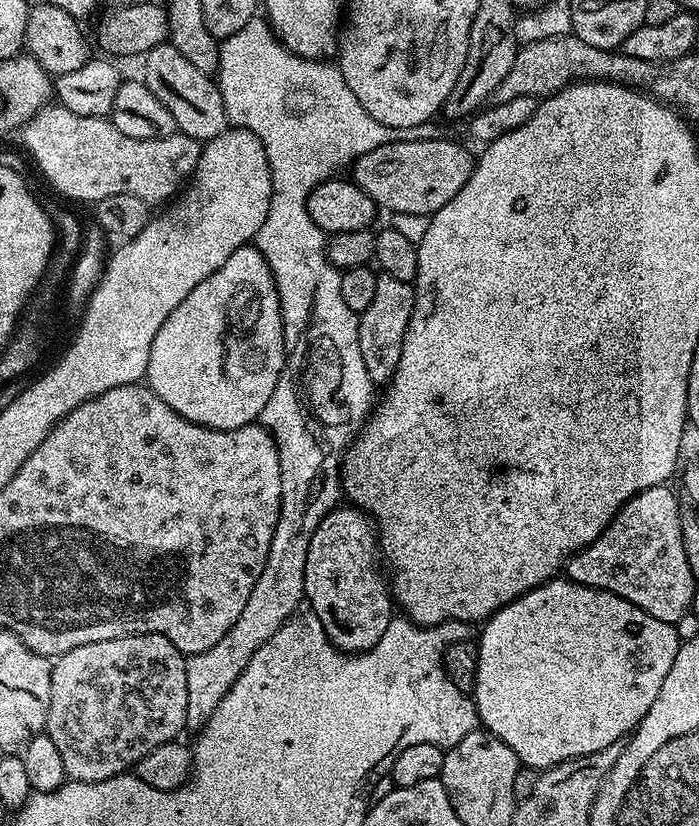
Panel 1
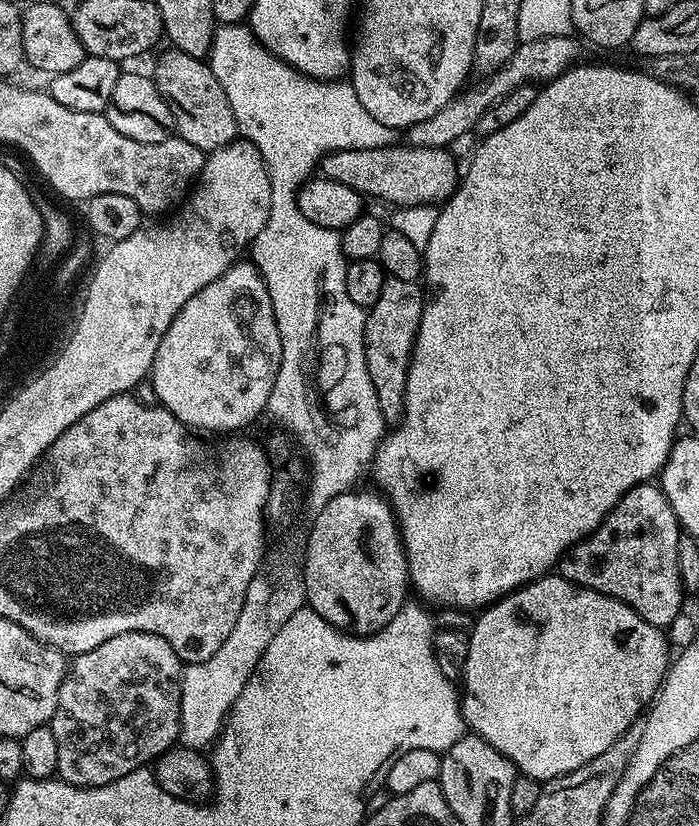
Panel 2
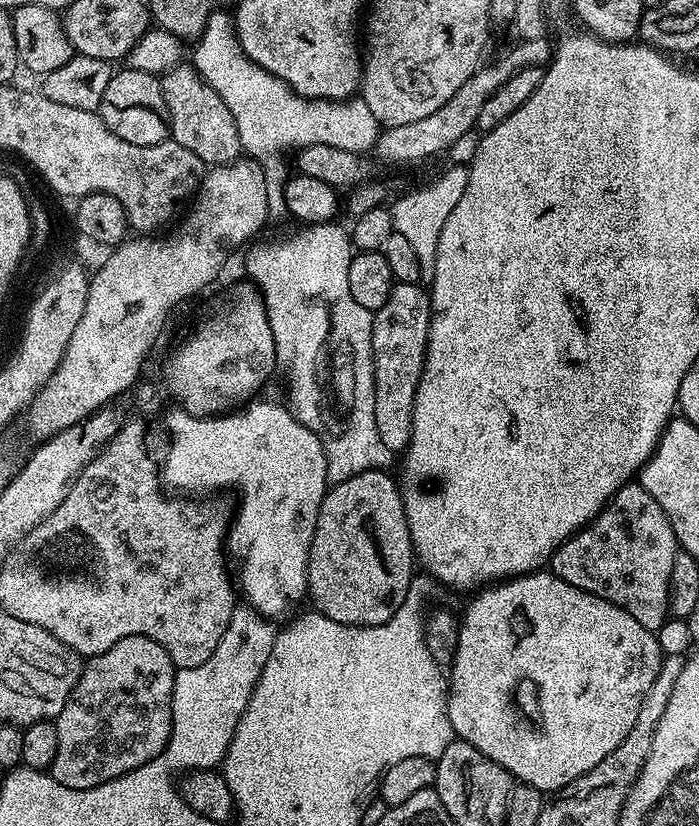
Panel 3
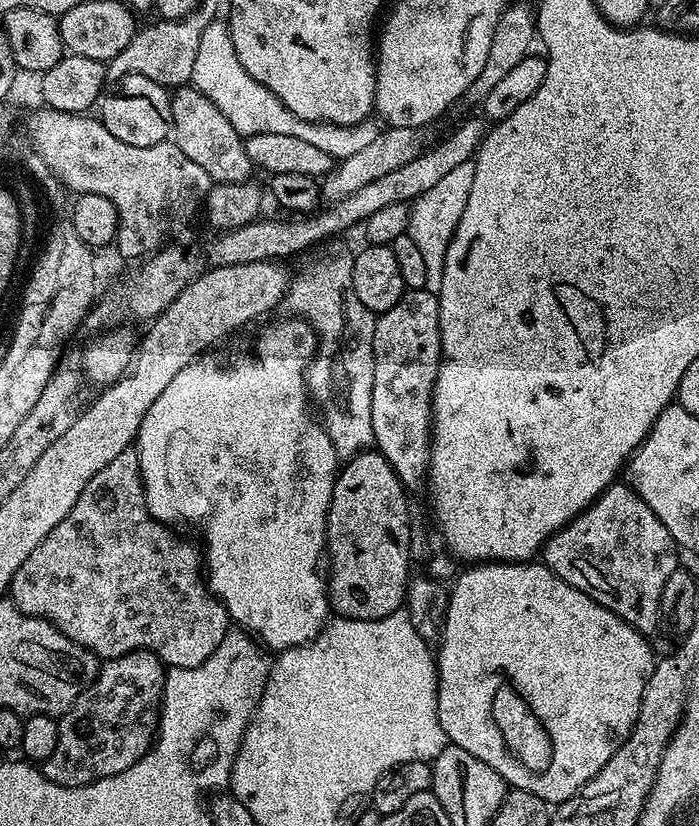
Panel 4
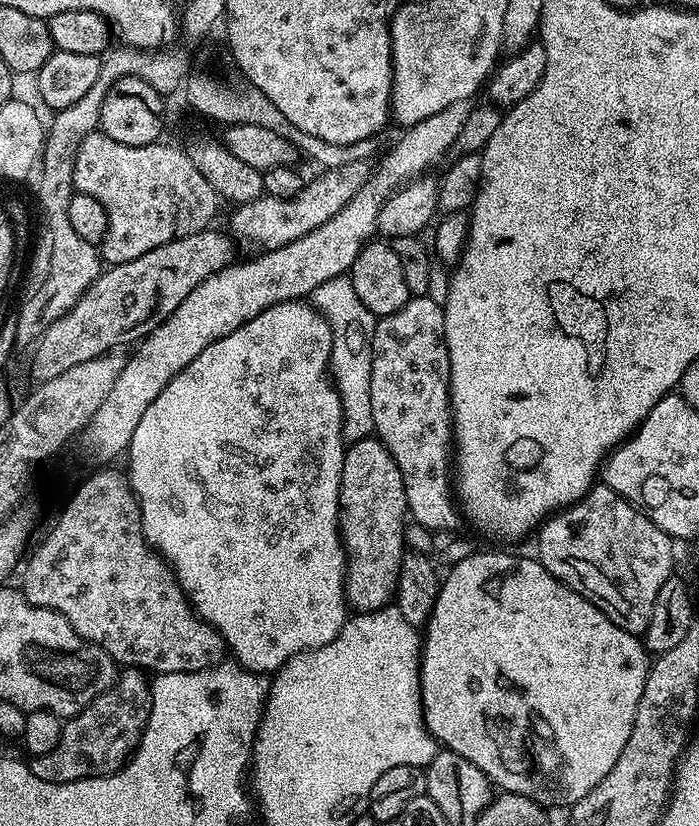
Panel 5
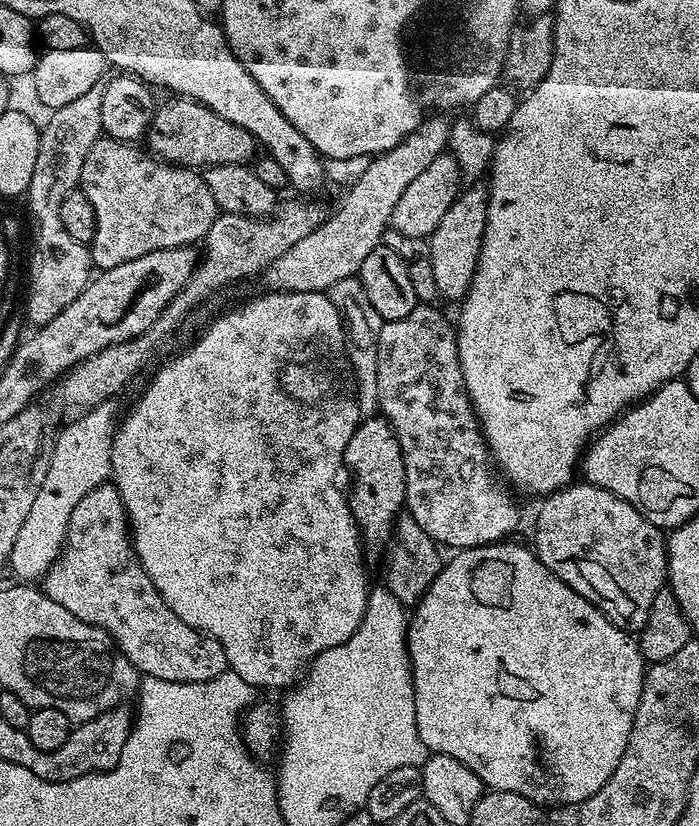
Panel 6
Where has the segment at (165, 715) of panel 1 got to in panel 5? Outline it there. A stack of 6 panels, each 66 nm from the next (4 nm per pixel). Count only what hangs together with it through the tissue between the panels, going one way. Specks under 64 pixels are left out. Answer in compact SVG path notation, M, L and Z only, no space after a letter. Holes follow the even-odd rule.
M125 669L116 684L96 696L84 711L69 717L58 746L50 754L35 756L29 761L31 772L42 781L65 784L108 776L123 768L140 744L152 708L151 685L143 676L139 669Z

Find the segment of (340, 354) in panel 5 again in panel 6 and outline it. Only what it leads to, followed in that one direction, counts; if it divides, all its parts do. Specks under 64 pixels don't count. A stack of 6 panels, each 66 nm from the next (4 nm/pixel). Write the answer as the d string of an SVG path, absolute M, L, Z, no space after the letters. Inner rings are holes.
M356 276L342 278L330 289L334 306L340 311L344 320L344 350L351 375L354 377L356 403L360 405L361 417L377 415L378 402L378 334L380 333L381 318L378 310L370 306L370 298L366 298L366 290L362 290L362 282Z

